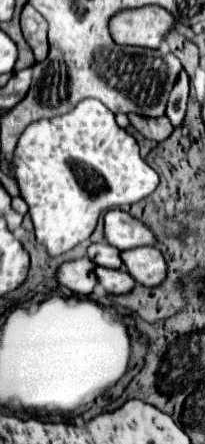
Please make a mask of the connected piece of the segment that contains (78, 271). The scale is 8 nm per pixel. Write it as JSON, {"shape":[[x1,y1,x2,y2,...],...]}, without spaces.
{"shape":[[88,258,66,262,58,270,58,282,68,286,76,294,90,294,98,284,94,270,96,264]]}

